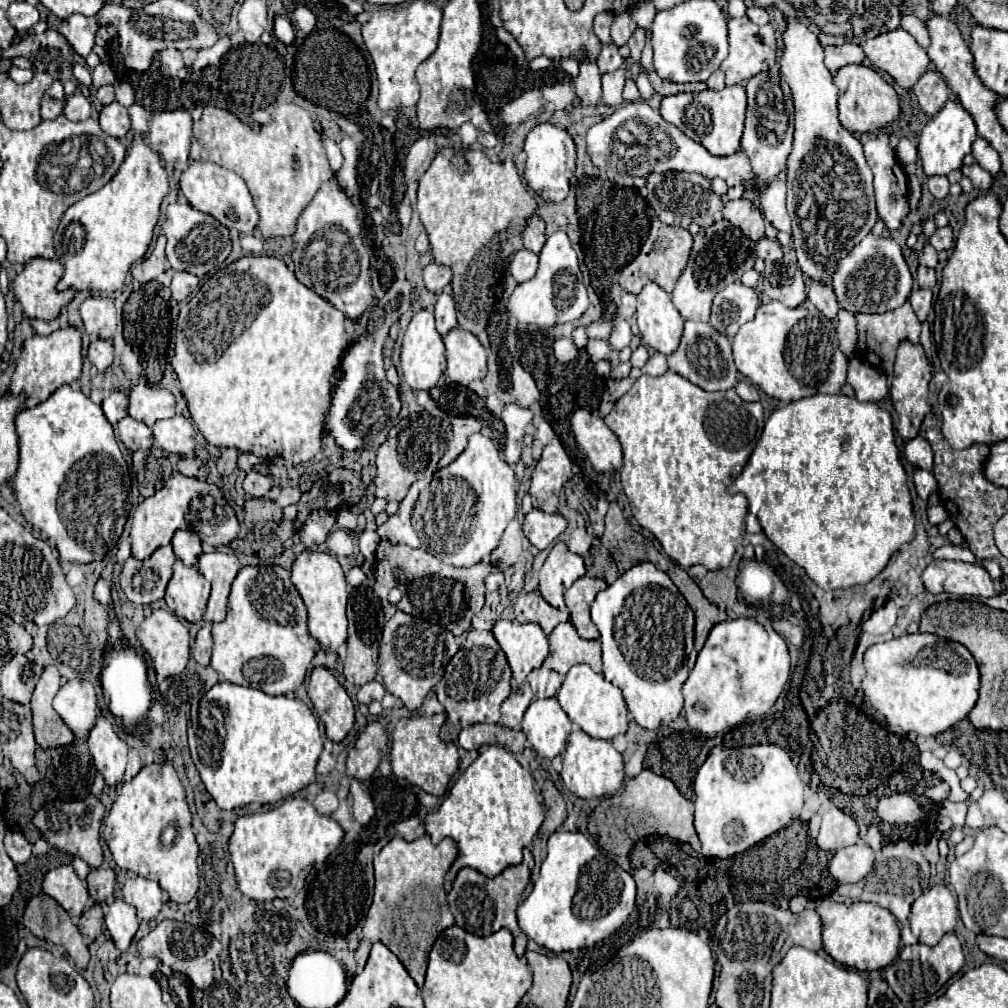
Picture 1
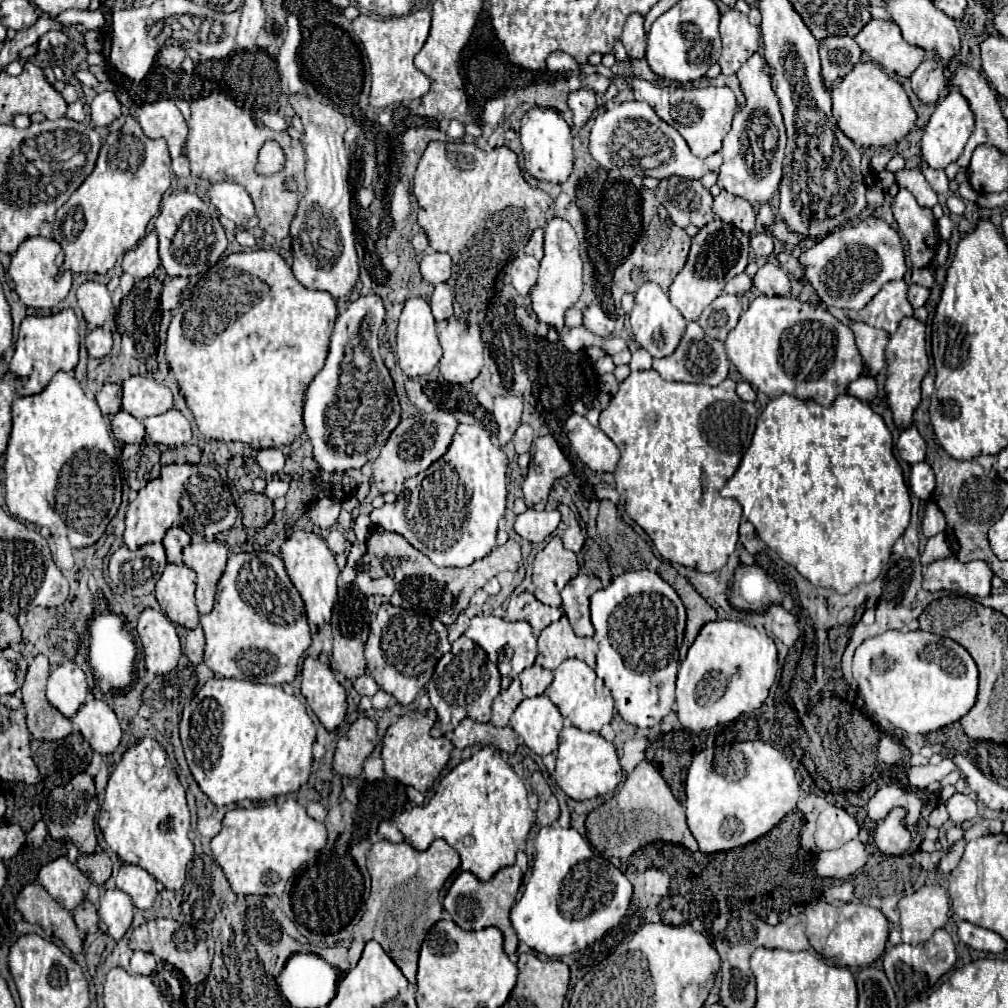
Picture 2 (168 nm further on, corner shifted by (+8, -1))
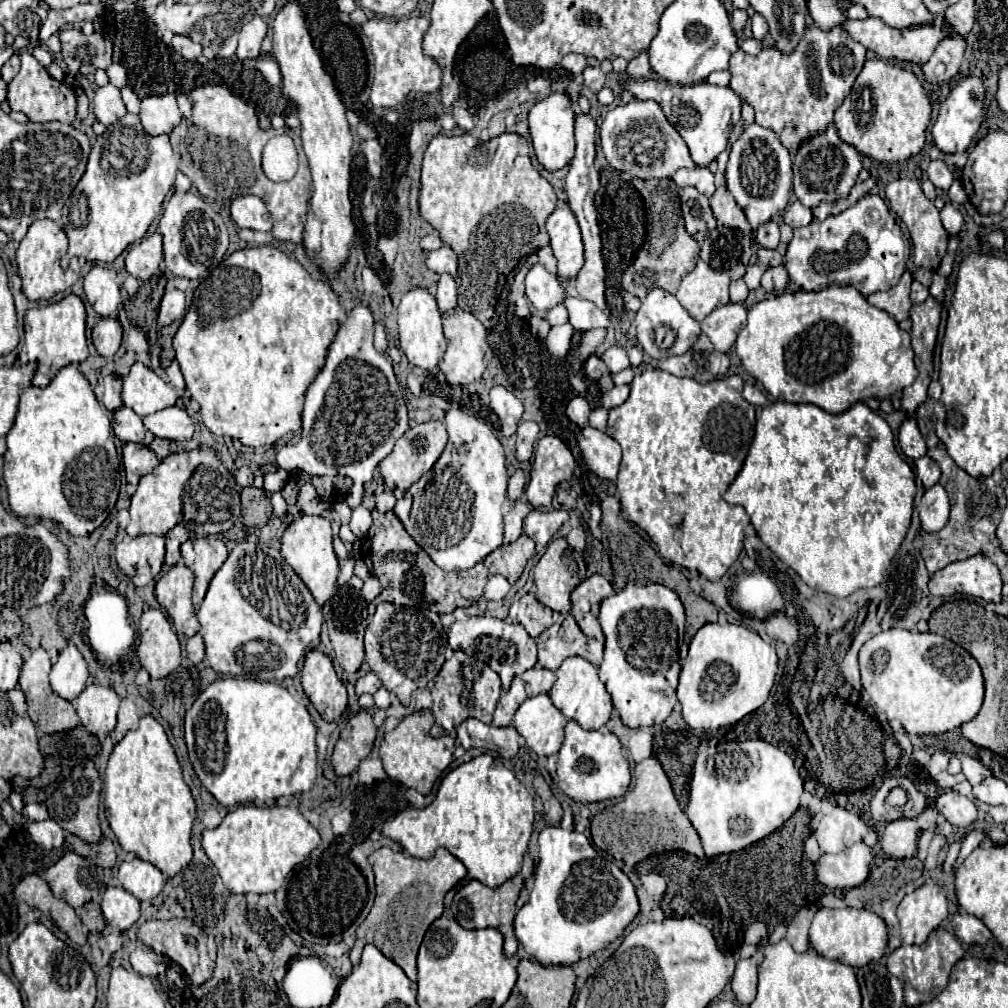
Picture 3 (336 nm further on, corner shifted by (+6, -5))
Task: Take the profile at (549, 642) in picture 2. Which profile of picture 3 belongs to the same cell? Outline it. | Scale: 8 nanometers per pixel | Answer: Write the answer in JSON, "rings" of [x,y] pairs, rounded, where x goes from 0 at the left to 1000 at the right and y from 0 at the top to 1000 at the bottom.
{"rings":[[[567,609],[558,611],[552,619],[548,619],[544,625],[540,625],[534,633],[534,659],[538,659],[544,665],[554,665],[554,661],[563,651],[577,651],[589,661],[595,661],[597,657],[597,645],[599,639],[591,633],[581,631]]]}

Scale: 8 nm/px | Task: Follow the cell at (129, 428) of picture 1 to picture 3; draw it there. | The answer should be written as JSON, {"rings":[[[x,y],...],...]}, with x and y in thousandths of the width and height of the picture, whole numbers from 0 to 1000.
{"rings":[[[121,403],[113,409],[113,431],[121,437],[121,438],[141,438],[143,437],[143,421],[141,421],[141,415],[131,409],[131,405],[127,403]]]}

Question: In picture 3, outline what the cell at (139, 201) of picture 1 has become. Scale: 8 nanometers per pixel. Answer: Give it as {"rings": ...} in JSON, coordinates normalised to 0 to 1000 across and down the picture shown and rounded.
{"rings":[[[125,113],[115,123],[107,125],[101,135],[95,137],[91,151],[87,155],[87,165],[79,181],[75,183],[71,194],[65,198],[62,208],[62,226],[65,228],[69,236],[67,254],[77,254],[87,260],[111,260],[117,256],[129,242],[137,240],[151,218],[161,208],[161,198],[167,192],[167,188],[173,185],[173,177],[177,171],[179,155],[173,153],[169,139],[165,133],[149,135],[143,131],[139,117],[135,113]]]}

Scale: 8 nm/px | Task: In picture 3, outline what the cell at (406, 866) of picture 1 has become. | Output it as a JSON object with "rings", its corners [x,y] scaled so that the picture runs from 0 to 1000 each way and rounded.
{"rings":[[[377,841],[367,849],[367,855],[373,867],[373,889],[367,906],[353,924],[353,934],[346,944],[347,954],[353,958],[361,938],[371,937],[383,950],[391,952],[409,974],[413,974],[413,946],[417,935],[425,919],[438,909],[438,893],[442,885],[462,869],[462,859],[442,841],[435,841],[427,853]]]}

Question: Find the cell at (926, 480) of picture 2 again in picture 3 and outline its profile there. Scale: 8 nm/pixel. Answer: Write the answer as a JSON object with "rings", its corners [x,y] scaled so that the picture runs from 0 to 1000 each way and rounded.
{"rings":[[[919,450],[919,452],[915,452],[913,456],[909,456],[909,472],[915,476],[917,484],[925,484],[927,480],[931,480],[933,462],[929,460],[929,456],[925,456],[925,454]]]}

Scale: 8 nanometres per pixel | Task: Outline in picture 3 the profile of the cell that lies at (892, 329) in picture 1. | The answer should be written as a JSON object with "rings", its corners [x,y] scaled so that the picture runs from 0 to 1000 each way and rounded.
{"rings":[[[899,268],[893,276],[893,280],[879,288],[879,290],[869,290],[869,292],[863,292],[861,294],[861,300],[879,308],[881,312],[885,312],[891,319],[899,317],[901,315],[901,308],[905,306],[905,300],[903,300],[903,280],[905,280],[905,272]]]}

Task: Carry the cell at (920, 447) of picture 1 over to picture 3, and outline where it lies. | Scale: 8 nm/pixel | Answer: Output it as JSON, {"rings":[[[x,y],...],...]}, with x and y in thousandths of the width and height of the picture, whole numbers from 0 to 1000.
{"rings":[[[899,415],[895,419],[893,429],[891,429],[891,438],[893,438],[895,448],[905,456],[911,456],[913,452],[919,450],[919,438],[917,438],[907,415]]]}

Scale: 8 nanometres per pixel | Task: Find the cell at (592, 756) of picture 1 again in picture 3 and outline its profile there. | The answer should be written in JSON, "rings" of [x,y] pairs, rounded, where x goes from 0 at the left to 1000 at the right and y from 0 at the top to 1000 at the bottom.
{"rings":[[[573,716],[562,718],[560,738],[554,746],[554,780],[571,796],[595,796],[619,790],[625,780],[625,758],[617,750],[617,738],[607,726],[579,724]]]}

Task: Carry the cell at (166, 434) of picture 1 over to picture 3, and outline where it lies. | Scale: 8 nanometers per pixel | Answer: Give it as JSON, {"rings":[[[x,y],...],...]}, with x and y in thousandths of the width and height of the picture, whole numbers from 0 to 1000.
{"rings":[[[169,403],[167,407],[157,407],[143,413],[143,423],[157,435],[167,435],[175,438],[188,437],[192,431],[190,415],[179,403]]]}

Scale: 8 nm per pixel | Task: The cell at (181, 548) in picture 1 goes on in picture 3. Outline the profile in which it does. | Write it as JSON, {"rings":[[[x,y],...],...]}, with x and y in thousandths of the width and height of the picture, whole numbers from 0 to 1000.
{"rings":[[[175,520],[175,524],[171,524],[167,530],[165,530],[165,560],[167,562],[173,562],[177,558],[181,558],[181,550],[179,550],[179,542],[181,538],[185,538],[188,534],[188,528],[181,522],[181,520]]]}

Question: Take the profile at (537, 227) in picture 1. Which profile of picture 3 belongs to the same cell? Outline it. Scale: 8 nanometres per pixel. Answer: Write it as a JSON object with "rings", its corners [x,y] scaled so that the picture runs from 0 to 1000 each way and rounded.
{"rings":[[[546,244],[536,246],[532,252],[534,252],[534,260],[536,260],[544,270],[552,272],[552,256],[550,256],[550,252],[548,252],[548,246],[546,246]]]}

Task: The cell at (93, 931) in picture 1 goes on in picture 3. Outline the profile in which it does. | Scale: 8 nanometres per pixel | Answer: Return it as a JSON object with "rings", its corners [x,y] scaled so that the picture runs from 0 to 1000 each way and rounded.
{"rings":[[[89,893],[87,897],[81,899],[79,911],[81,911],[81,917],[83,917],[89,925],[99,925],[99,923],[103,921],[103,909],[101,909],[99,897],[97,897],[95,893]]]}

